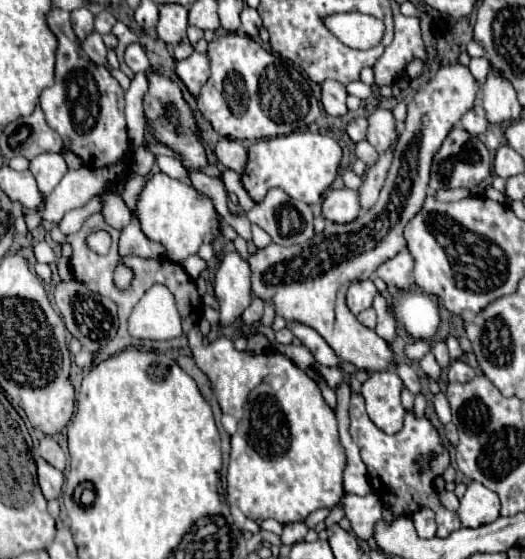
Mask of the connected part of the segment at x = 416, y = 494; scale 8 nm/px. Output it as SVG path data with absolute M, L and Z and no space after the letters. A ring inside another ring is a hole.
M361 394L351 396L349 416L351 416L351 438L359 446L361 458L369 468L369 484L371 484L373 494L377 494L379 500L383 504L389 504L397 514L409 514L409 512L419 510L421 506L433 508L436 523L439 526L436 536L440 538L445 538L451 532L461 528L457 512L443 508L433 488L435 476L443 474L443 470L449 466L449 452L441 444L441 438L437 430L431 426L431 422L427 418L415 418L413 412L407 412L403 430L397 436L387 436L369 420L365 412L365 400ZM427 454L435 454L435 458L427 460L425 464L417 464Z

